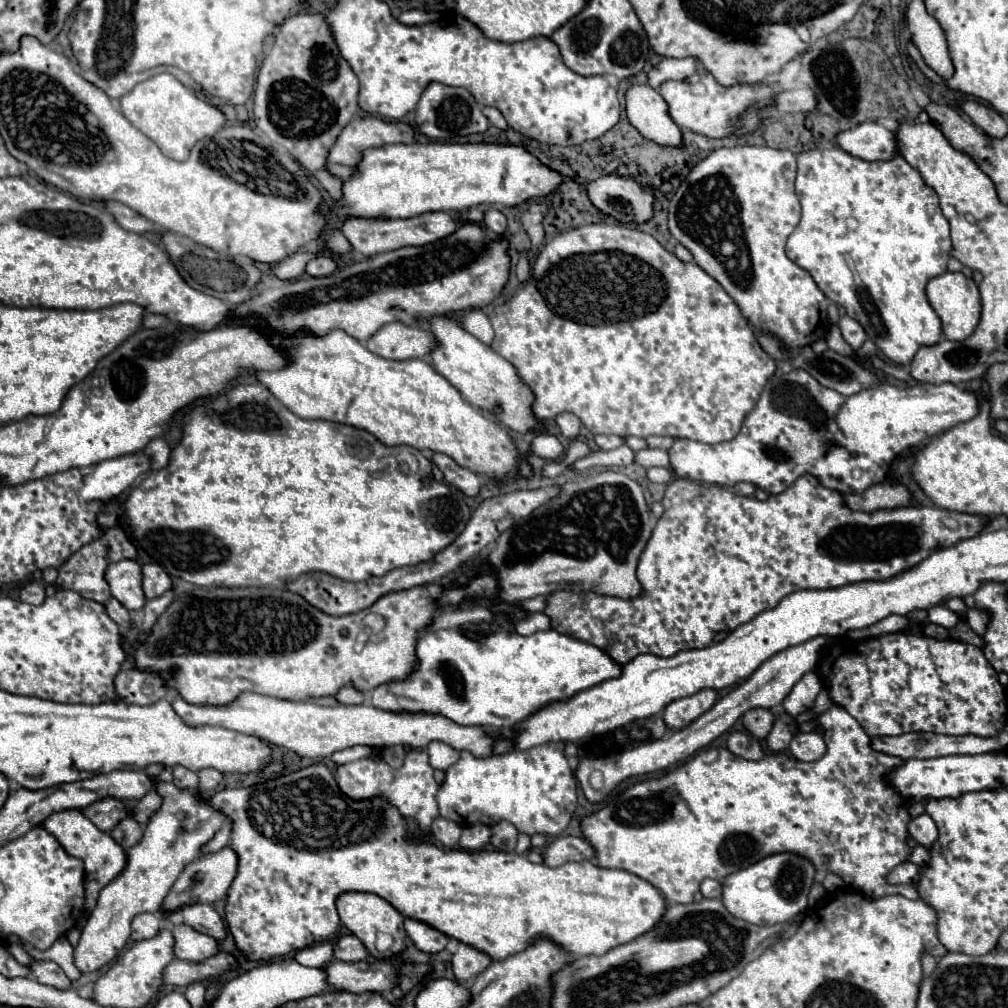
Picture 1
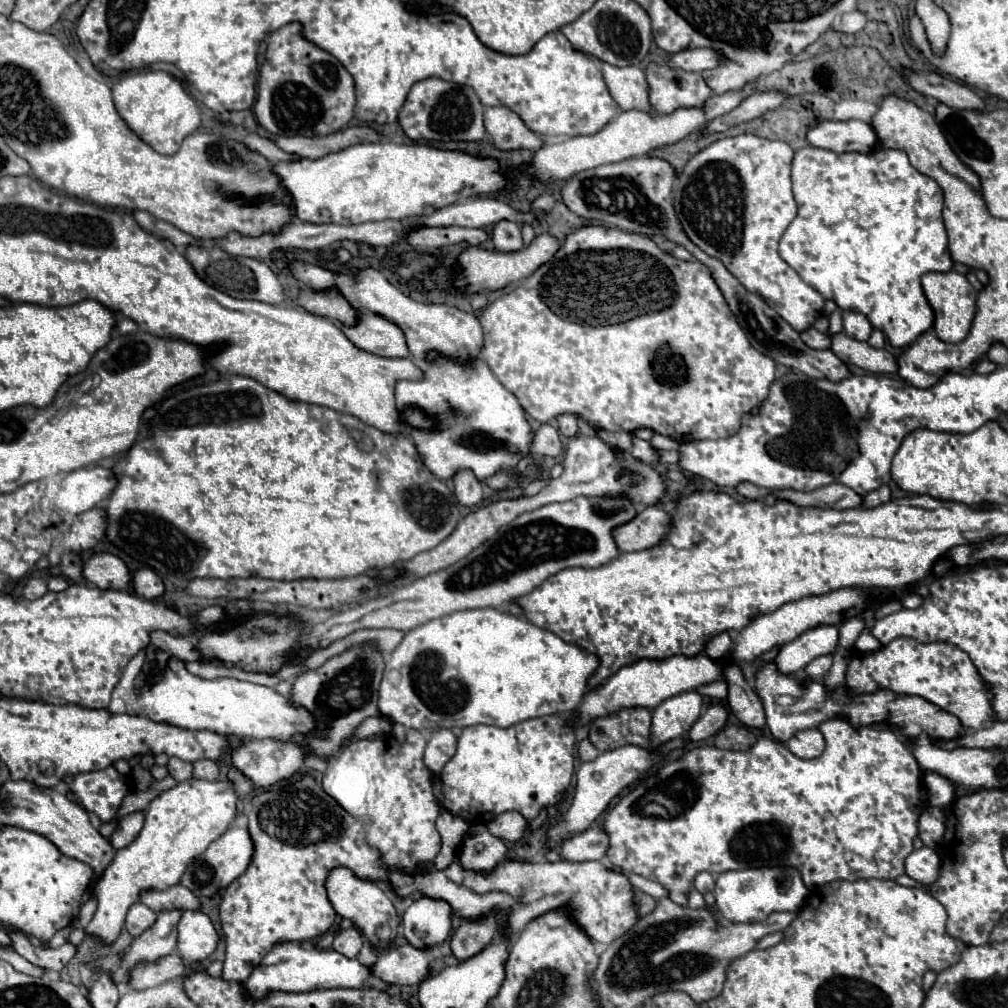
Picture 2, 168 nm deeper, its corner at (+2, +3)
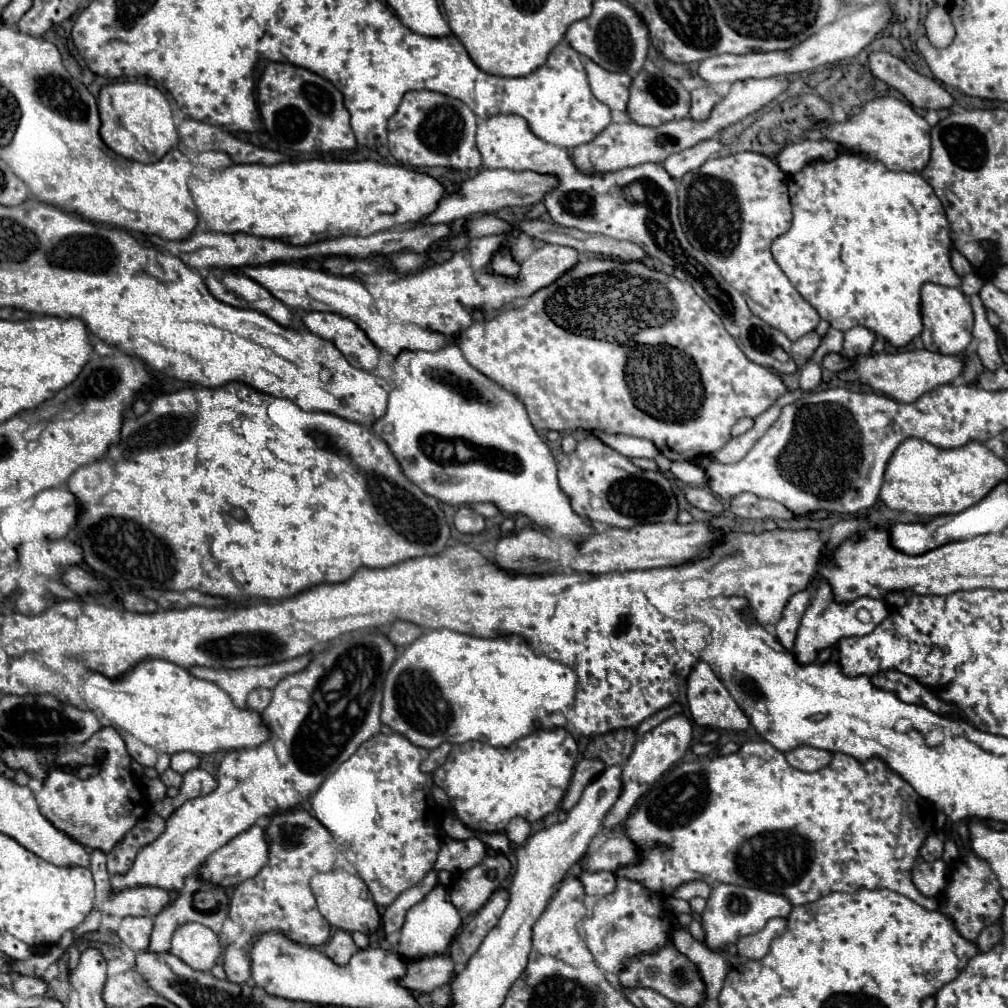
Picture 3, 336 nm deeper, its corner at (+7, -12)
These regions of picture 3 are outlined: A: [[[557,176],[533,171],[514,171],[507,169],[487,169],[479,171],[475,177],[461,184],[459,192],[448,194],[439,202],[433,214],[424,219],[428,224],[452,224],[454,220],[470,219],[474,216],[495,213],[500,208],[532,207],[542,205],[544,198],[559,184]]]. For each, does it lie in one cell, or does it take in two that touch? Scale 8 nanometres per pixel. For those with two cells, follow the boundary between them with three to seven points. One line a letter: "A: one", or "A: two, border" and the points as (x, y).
A: one

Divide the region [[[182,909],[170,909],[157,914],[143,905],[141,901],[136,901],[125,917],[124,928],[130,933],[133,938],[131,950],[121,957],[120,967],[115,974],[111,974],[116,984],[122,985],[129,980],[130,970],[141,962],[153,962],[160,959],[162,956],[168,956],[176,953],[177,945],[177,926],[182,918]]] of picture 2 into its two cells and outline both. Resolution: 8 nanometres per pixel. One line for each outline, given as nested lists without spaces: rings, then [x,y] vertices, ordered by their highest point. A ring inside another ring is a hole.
[[[138,900],[128,910],[124,928],[130,933],[132,938],[136,938],[154,924],[156,918],[157,914]]]
[[[170,909],[157,913],[156,922],[144,933],[133,938],[131,950],[121,957],[120,967],[111,974],[116,984],[129,980],[130,970],[141,962],[153,962],[162,956],[176,953],[177,926],[182,918],[182,909]]]

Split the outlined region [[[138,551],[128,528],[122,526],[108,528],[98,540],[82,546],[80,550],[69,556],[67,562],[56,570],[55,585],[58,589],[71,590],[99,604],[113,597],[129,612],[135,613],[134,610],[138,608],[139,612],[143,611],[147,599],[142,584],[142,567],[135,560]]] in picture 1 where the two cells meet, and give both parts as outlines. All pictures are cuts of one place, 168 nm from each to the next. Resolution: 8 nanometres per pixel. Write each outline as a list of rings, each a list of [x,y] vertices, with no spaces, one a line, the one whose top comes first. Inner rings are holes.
[[[122,526],[108,528],[98,540],[82,546],[80,550],[69,556],[67,562],[56,570],[55,585],[58,589],[68,589],[88,600],[103,604],[112,597],[109,584],[105,579],[106,569],[110,564],[115,564],[120,560],[135,559],[138,551],[137,545],[133,543],[129,535],[128,528]]]
[[[124,559],[110,564],[105,579],[109,584],[112,597],[116,598],[126,610],[135,613],[143,611],[147,602],[143,590],[142,567],[135,559]]]

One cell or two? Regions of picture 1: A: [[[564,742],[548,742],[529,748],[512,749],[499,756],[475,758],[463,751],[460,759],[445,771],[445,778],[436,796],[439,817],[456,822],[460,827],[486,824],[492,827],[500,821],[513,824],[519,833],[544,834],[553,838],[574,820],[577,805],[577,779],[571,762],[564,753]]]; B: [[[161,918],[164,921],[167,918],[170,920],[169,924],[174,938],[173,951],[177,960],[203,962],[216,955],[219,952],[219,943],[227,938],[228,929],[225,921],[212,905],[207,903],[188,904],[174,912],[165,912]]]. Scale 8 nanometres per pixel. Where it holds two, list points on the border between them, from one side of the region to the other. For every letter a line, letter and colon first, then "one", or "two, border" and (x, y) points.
A: one
B: two, border (171, 926), (173, 924), (185, 923), (197, 931), (210, 935), (218, 943)

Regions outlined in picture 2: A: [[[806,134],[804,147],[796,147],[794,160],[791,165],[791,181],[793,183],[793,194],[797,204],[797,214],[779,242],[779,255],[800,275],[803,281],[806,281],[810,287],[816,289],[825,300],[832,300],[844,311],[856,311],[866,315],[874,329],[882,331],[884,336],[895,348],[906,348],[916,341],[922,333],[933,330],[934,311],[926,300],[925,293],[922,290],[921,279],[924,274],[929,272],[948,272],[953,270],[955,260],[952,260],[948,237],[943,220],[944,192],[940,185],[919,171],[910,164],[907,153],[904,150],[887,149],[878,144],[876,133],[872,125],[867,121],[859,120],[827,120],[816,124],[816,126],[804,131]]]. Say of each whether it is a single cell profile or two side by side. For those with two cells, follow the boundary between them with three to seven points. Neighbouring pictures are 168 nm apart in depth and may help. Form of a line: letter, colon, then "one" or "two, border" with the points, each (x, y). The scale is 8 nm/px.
A: two, border (877, 143), (867, 152), (835, 152), (805, 144)

